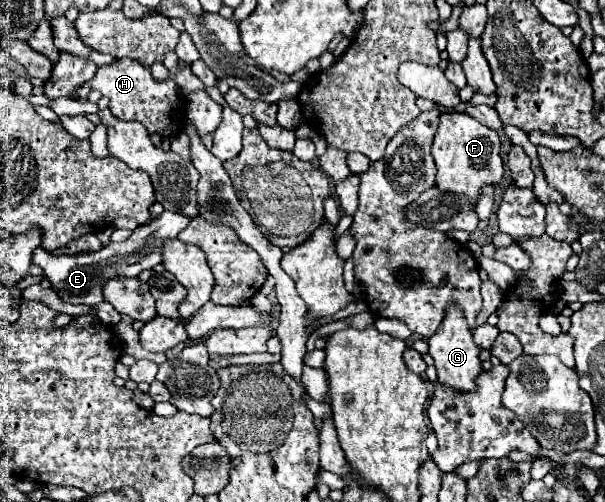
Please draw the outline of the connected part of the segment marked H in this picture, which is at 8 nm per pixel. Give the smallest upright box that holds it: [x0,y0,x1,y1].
[76,58,184,136]

